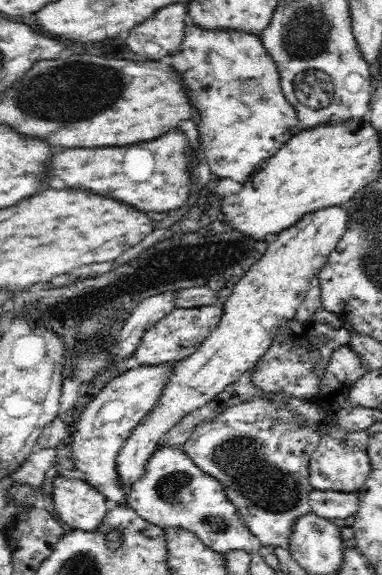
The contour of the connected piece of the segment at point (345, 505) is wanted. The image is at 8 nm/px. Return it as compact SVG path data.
M313 489L309 493L311 511L334 521L345 520L347 516L354 518L359 506L359 497L355 492Z

